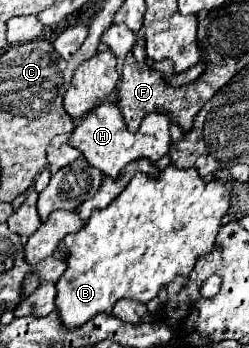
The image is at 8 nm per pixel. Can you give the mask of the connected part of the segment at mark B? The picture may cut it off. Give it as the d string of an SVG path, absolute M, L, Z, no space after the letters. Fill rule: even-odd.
M168 165L158 179L146 173L138 173L126 185L126 191L114 199L106 209L94 209L90 221L72 235L64 237L68 249L68 269L56 283L58 297L56 307L62 323L70 329L84 325L98 313L112 313L118 299L136 299L148 303L158 291L178 275L188 275L194 269L198 257L210 253L216 235L222 227L222 217L230 207L230 187L222 181L204 181L198 171L184 171Z

